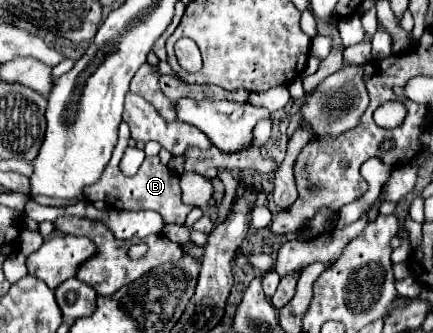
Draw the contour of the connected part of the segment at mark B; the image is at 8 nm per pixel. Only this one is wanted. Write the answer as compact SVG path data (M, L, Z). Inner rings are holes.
M122 121L122 123L120 123L120 137L118 137L118 143L116 143L116 147L114 147L112 159L110 159L110 163L106 165L106 169L104 169L100 181L96 181L92 187L84 187L84 197L86 197L88 201L104 201L104 203L108 203L110 207L126 209L126 211L152 209L152 211L160 213L166 223L180 223L180 225L182 225L192 207L188 207L188 205L182 203L182 199L180 199L180 195L182 195L182 191L180 191L180 179L178 179L178 175L176 175L174 171L170 171L166 165L162 165L158 155L146 157L137 175L134 177L124 177L124 175L120 173L118 163L120 163L128 147L128 139L130 139L130 129L128 129L128 125Z

